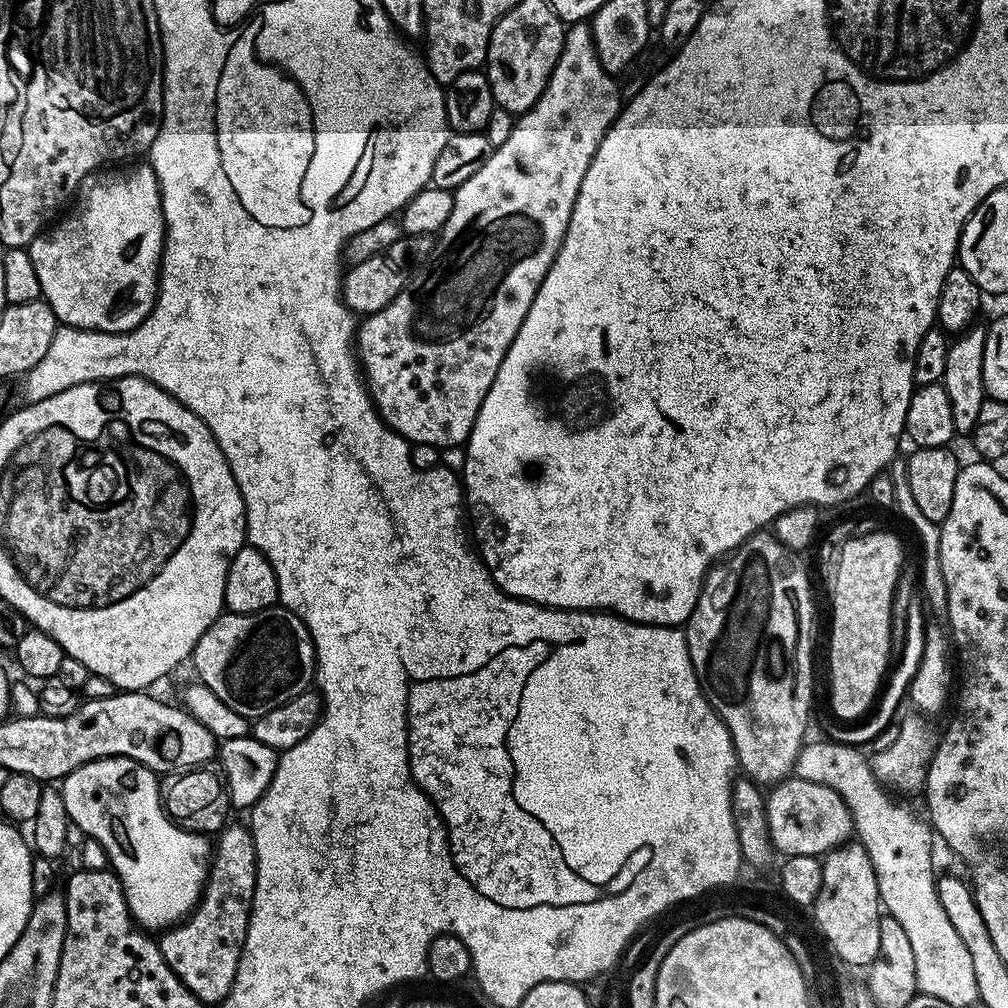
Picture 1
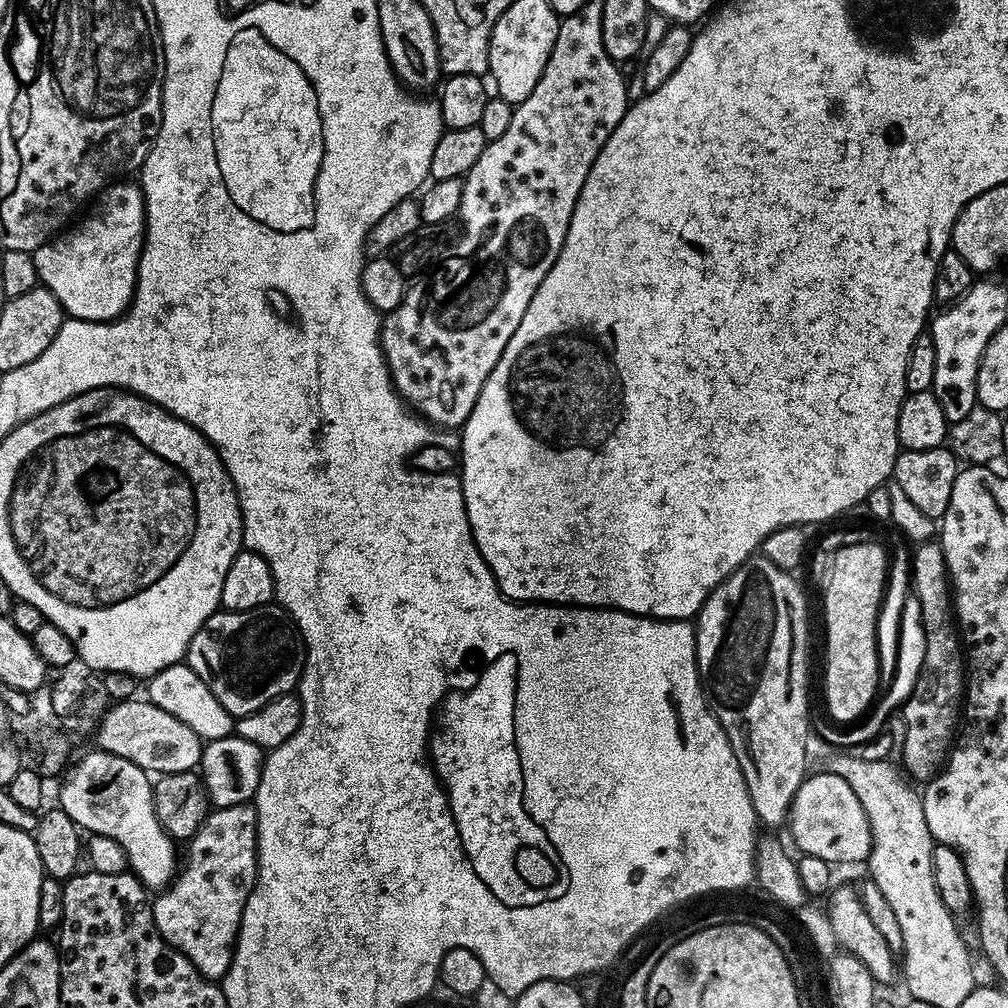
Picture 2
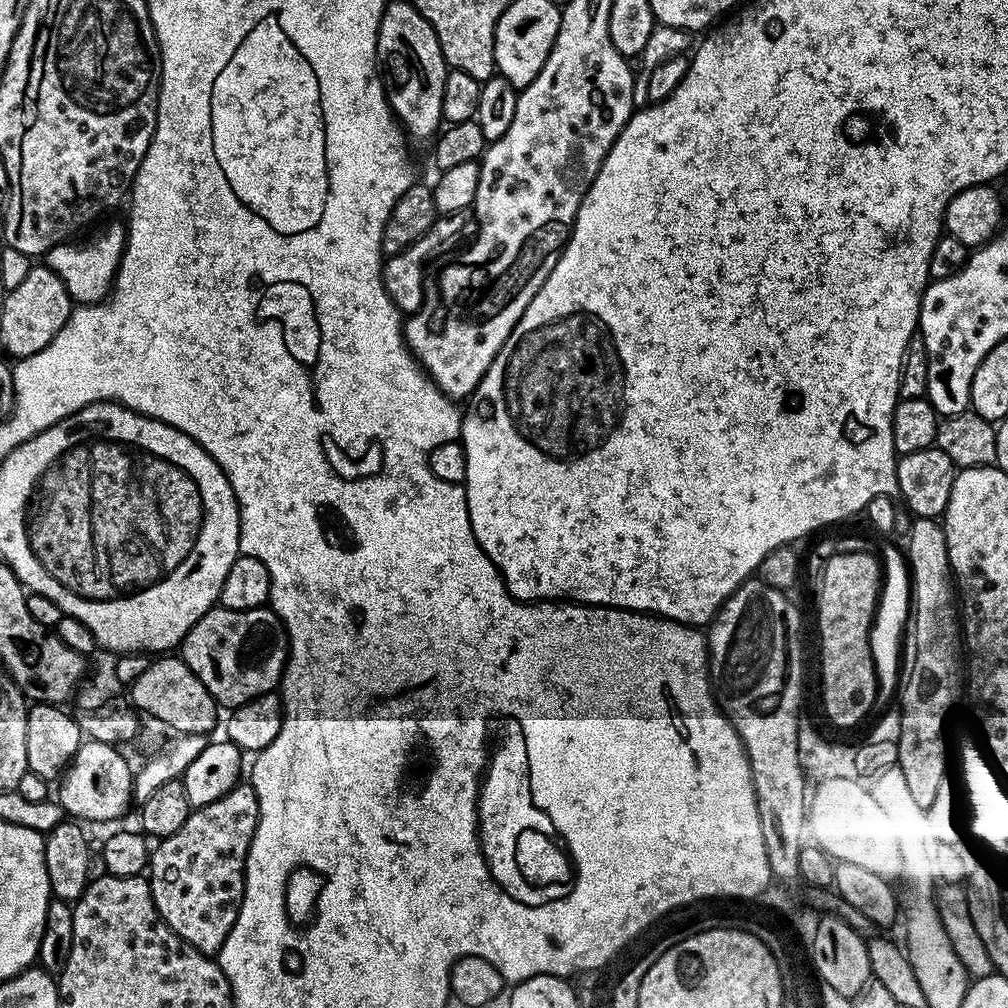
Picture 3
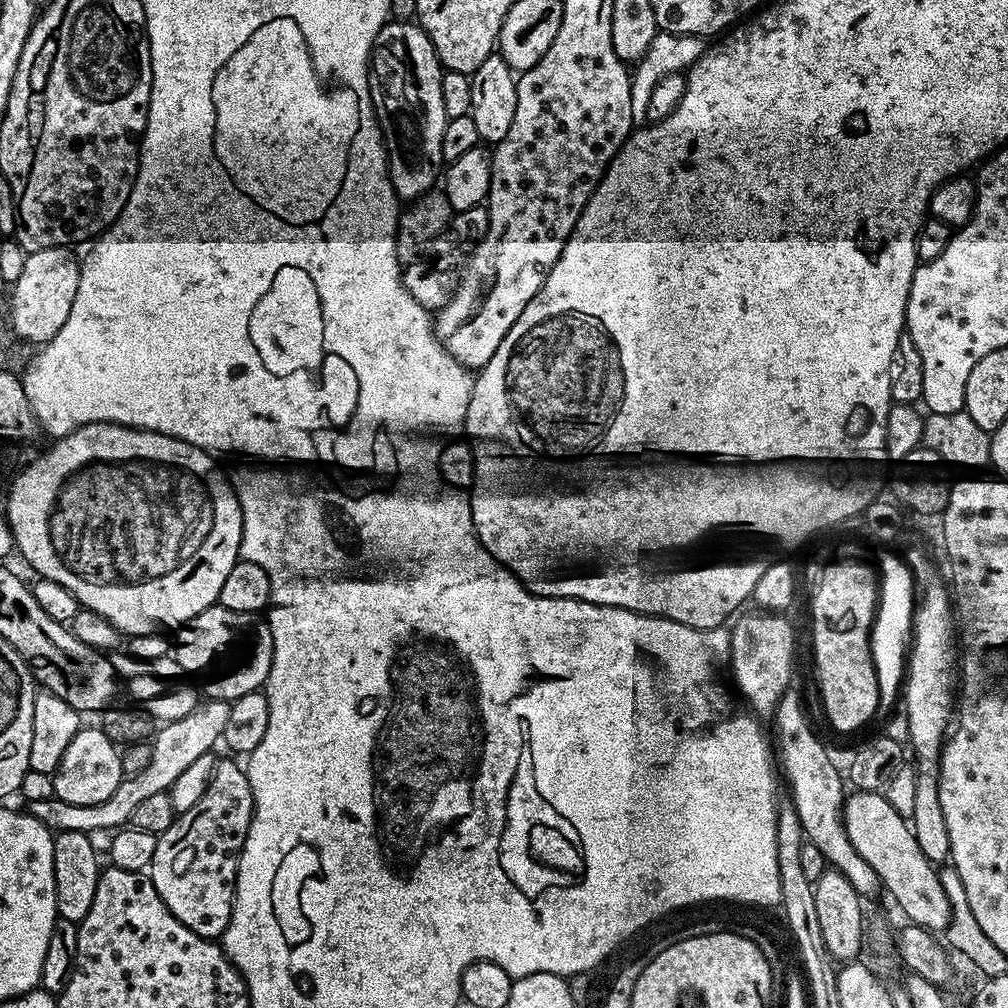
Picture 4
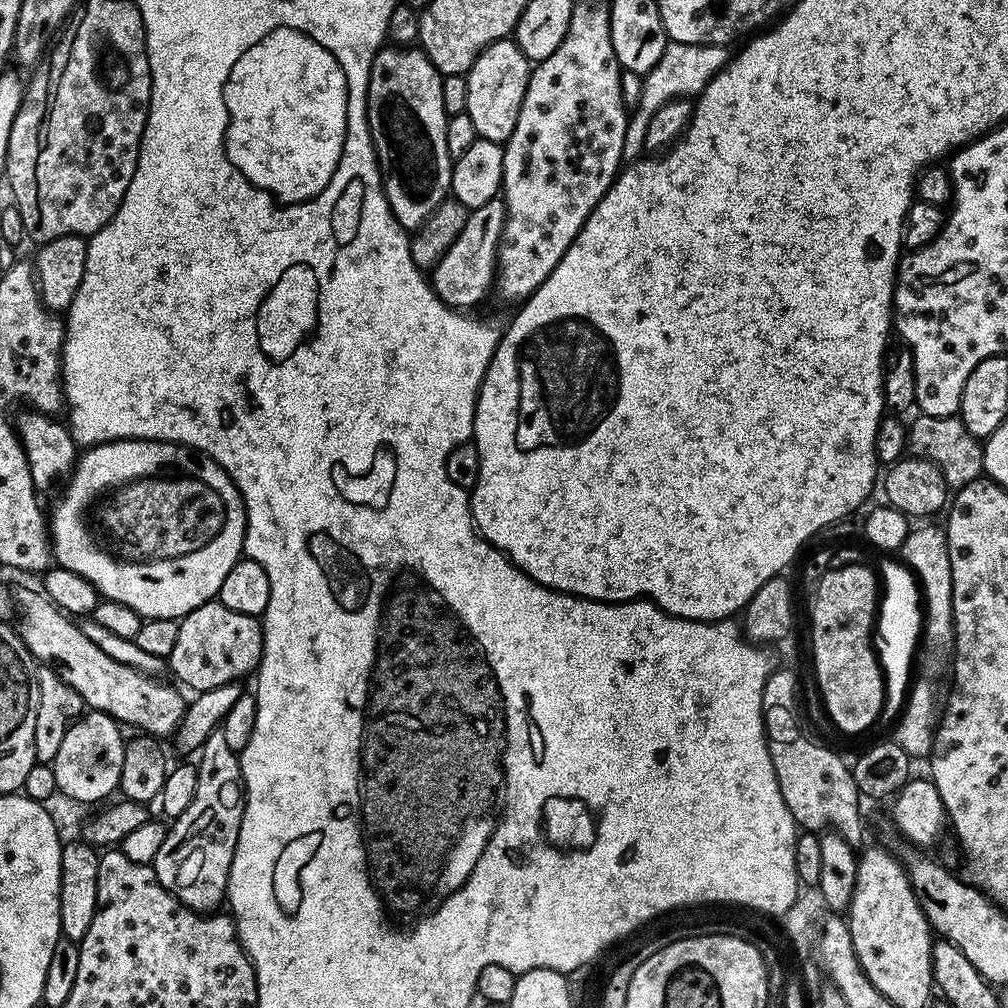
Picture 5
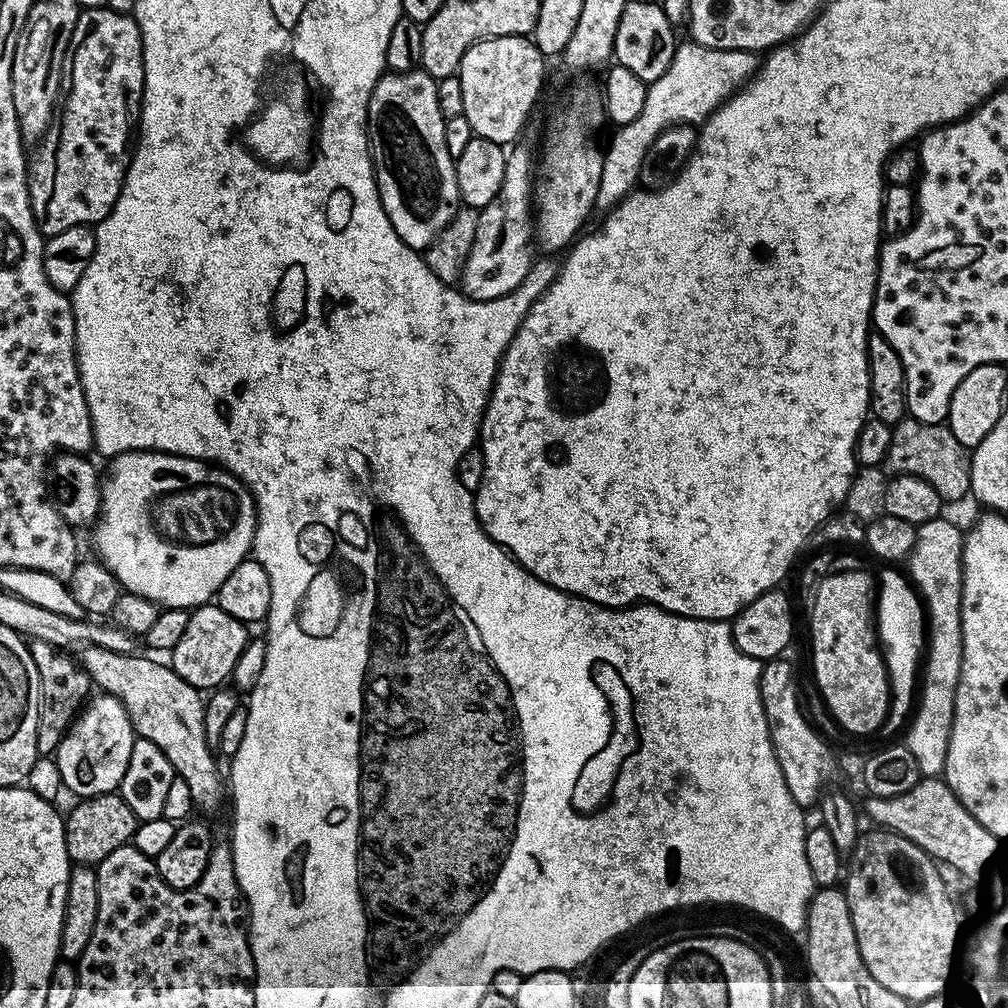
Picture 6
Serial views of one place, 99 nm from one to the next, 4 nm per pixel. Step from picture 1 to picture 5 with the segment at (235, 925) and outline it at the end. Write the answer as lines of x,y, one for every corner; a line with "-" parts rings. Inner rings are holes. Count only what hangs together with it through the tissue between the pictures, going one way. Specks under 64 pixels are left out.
223,727
213,730
198,749
198,790
194,794
194,802
182,810
182,814
171,821
166,842
158,849
154,871
156,880
171,896
178,898
192,911
201,914
212,914
217,911
219,904
225,903
228,894
228,875
234,862
234,850
238,846
238,834
244,817
244,775
238,753
226,746
226,734

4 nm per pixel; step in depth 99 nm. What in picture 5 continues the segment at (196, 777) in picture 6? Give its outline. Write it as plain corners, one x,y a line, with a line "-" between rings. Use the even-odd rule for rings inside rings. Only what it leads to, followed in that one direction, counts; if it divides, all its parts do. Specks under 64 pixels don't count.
24,588
15,593
14,600
18,605
18,616
20,612
18,635
28,647
28,653
41,665
53,668
66,686
78,690
89,709
104,712
121,725
129,724
132,730
157,738
171,737
176,732
186,707
179,687
171,688
163,684
163,679
120,664
104,654
90,642
79,623
61,612
43,591
31,592

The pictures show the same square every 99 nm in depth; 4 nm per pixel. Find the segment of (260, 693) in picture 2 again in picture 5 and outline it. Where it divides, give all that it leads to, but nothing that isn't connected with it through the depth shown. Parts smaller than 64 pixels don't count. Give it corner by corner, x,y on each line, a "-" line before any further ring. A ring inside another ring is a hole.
209,602
198,606
189,616
179,621
177,642
173,652
167,656
166,664
181,680
185,689
194,688
197,693
208,691
223,684
243,681
243,676
251,677
260,666
260,655
264,653
264,629
261,621
254,616
238,614
238,610
230,610
230,606
222,606
218,602

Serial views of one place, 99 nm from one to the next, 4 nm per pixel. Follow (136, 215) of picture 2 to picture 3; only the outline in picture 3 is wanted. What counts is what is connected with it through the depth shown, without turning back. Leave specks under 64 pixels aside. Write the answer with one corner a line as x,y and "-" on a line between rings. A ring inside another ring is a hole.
123,223
112,224
105,230
104,236
96,236
85,244
65,242
55,244
46,254
46,266
62,278
66,290
77,305
99,304
111,293
116,283
116,271
124,253
126,228

